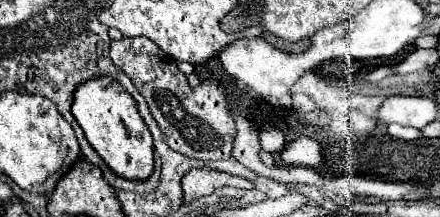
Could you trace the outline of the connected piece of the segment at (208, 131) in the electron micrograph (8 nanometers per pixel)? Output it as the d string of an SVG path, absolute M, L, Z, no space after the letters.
M123 39L111 41L113 63L127 73L139 93L147 99L149 111L157 121L163 139L171 149L195 159L225 159L231 157L237 135L235 119L229 111L227 91L213 77L201 81L197 87L187 83L187 77L177 69L171 55L165 55L151 39Z

